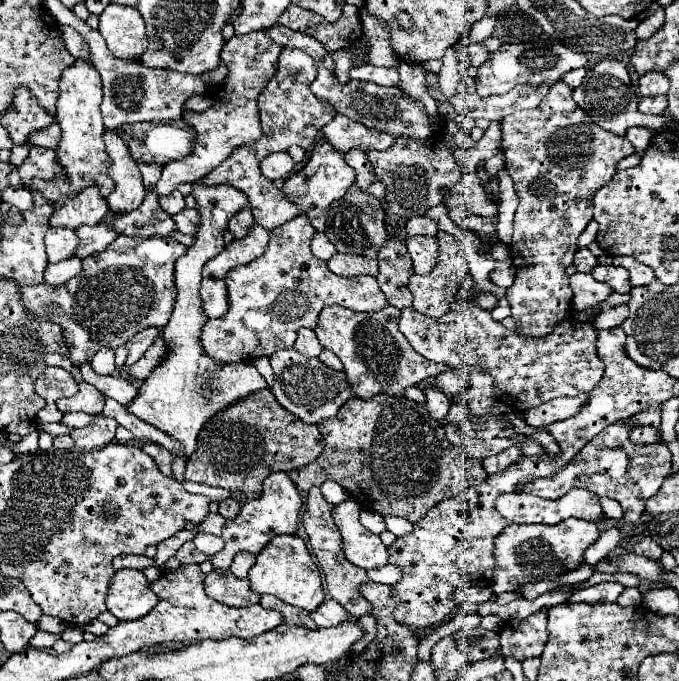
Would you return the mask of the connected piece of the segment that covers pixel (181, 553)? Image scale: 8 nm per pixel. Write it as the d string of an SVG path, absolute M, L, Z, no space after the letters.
M185 542L185 544L177 550L175 558L177 558L181 564L201 564L201 562L205 562L209 556L203 554L203 552L199 552L193 544L187 544L187 542Z

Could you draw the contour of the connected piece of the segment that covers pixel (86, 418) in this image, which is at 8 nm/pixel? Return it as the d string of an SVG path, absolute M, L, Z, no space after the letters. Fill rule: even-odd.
M73 412L73 414L65 414L61 422L67 426L73 426L73 428L85 428L91 420L95 420L95 416L85 414L85 412Z

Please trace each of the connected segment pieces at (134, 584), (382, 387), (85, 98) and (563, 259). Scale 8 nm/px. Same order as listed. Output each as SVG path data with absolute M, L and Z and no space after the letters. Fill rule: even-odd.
M117 570L107 594L107 610L119 620L139 620L157 604L157 596L149 588L149 580L141 570Z
M327 306L319 314L319 324L315 328L319 342L323 348L339 356L351 388L363 400L369 400L381 392L401 396L407 386L415 386L437 376L439 372L449 370L445 364L423 360L423 356L419 356L399 332L397 320L399 310L395 306L385 306L379 312L355 312L343 306Z
M75 60L69 68L63 70L63 76L59 80L59 98L57 98L57 122L63 134L55 152L69 180L61 180L61 178L51 182L33 180L33 188L37 188L53 204L61 204L65 198L93 184L99 186L103 196L109 196L109 192L113 190L113 180L107 176L107 154L103 144L105 126L99 106L101 106L101 76L97 68L93 68L93 64L87 60Z
M559 80L557 84L553 84L553 86L549 88L549 94L541 100L541 104L539 104L537 108L513 112L513 114L509 114L509 116L505 116L505 118L501 120L501 148L503 148L503 154L505 154L505 158L507 158L505 168L507 168L509 176L513 178L515 192L517 192L517 196L519 196L519 206L517 206L517 212L515 212L515 218L513 218L513 242L511 242L511 260L513 260L515 270L517 270L517 280L515 280L515 284L505 292L505 298L509 300L511 316L513 316L515 322L517 322L515 330L517 330L519 334L523 334L523 336L545 336L545 334L549 334L549 332L553 330L555 324L559 324L561 320L567 318L567 310L571 308L571 296L573 296L573 292L571 292L571 288L569 288L569 276L565 274L565 268L567 268L569 264L573 264L573 256L575 256L575 252L577 252L577 238L579 238L579 234L585 230L585 226L587 226L587 224L591 222L591 218L593 218L593 202L591 202L591 200L593 200L595 192L597 192L599 188L603 188L603 184L607 184L607 182L611 180L611 176L617 172L619 160L623 160L625 156L635 154L637 150L633 148L633 144L631 144L625 136L615 136L615 134L611 134L611 132L599 128L597 124L593 124L593 120L573 102L573 88L567 86L563 80Z

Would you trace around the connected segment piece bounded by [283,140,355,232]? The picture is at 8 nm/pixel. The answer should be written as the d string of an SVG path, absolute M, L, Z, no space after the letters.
M317 140L309 162L303 166L303 170L295 172L293 176L289 176L285 180L283 192L291 202L295 202L301 210L305 210L305 214L309 216L313 228L317 232L321 232L325 228L327 208L331 206L331 202L343 198L347 188L351 188L353 182L355 182L355 170L345 164L343 156L327 140Z

